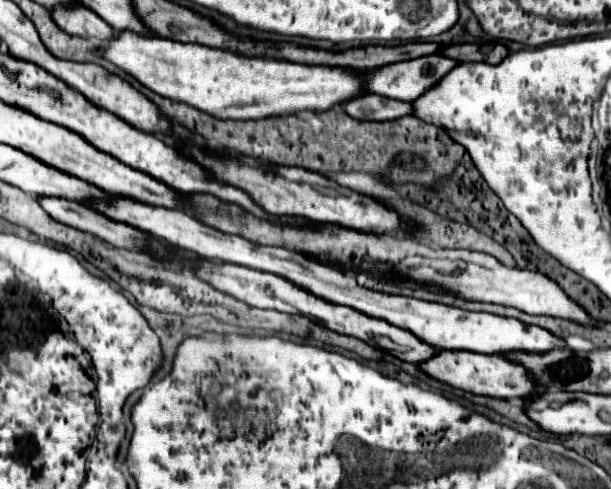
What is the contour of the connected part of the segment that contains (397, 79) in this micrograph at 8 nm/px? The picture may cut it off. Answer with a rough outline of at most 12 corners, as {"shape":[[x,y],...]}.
{"shape":[[433,53],[367,71],[371,93],[415,101],[457,61]]}

